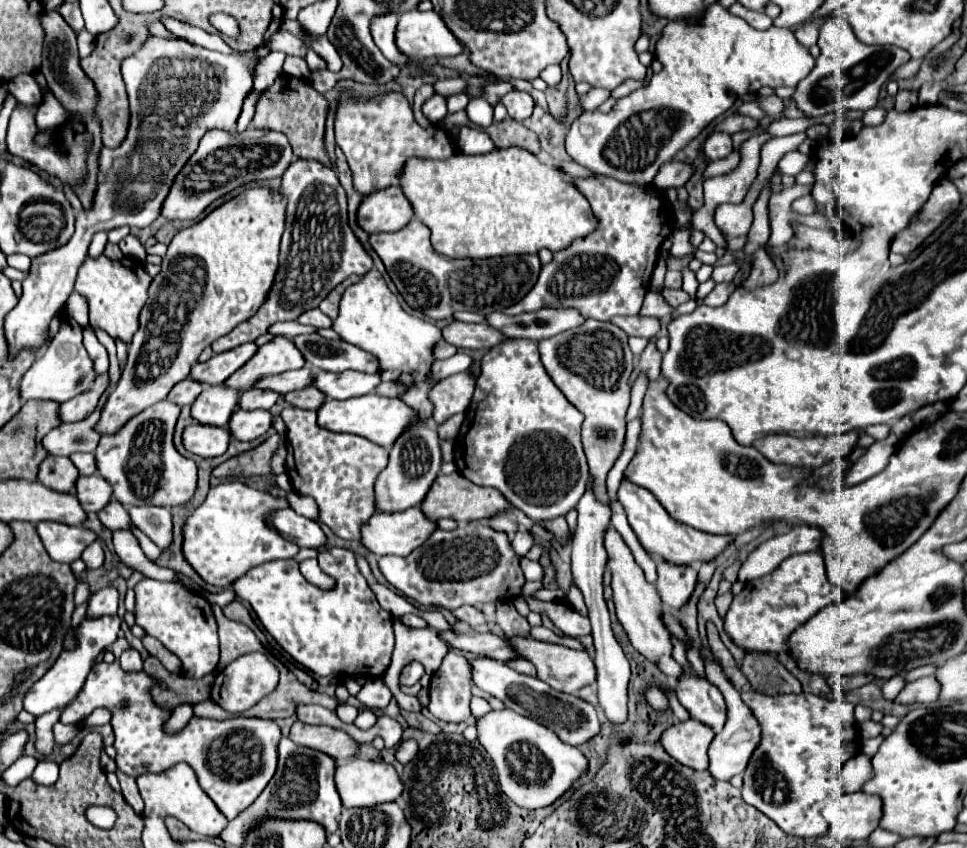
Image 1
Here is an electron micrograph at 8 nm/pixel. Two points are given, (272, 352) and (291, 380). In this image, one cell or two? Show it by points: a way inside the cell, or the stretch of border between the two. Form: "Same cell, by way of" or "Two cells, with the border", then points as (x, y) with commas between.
Two cells, with the border (251, 389), (255, 382), (261, 378), (284, 374), (286, 371), (298, 370), (306, 365)

